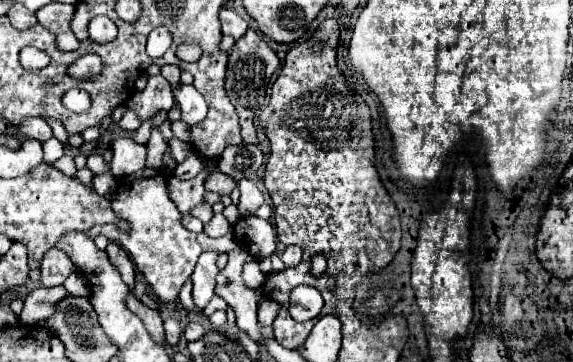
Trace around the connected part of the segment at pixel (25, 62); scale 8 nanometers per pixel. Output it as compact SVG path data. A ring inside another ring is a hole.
M25 47L21 51L21 65L29 71L37 71L49 65L49 55L45 55L45 51L37 49L37 47Z

